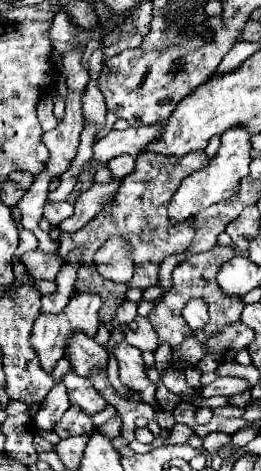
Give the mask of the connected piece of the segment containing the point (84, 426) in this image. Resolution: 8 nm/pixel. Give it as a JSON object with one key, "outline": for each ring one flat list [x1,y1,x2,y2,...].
{"outline":[[71,406,63,418,55,424,55,434,59,438,71,438,71,436,89,436,89,432,93,432,93,422,91,418,81,412,77,406]]}

